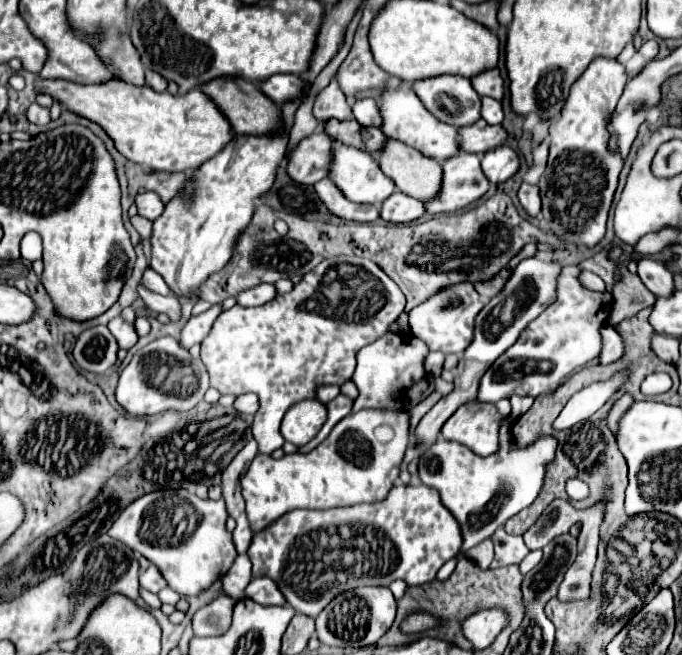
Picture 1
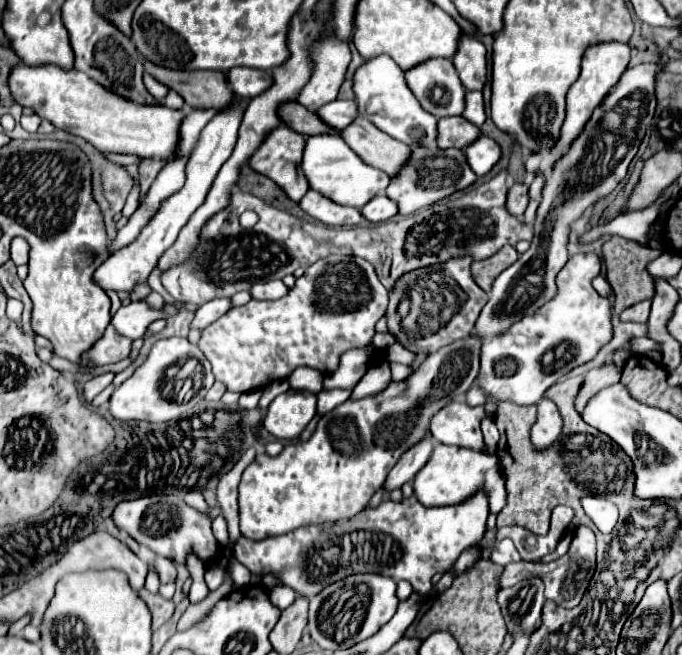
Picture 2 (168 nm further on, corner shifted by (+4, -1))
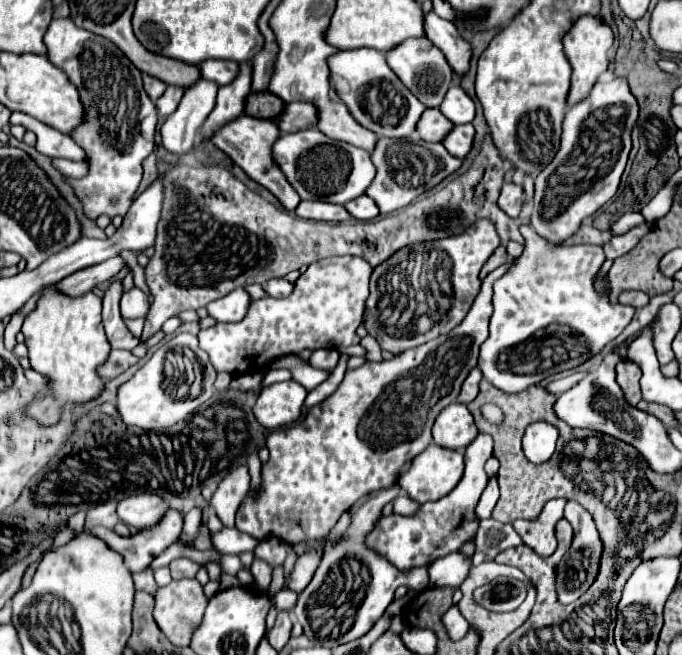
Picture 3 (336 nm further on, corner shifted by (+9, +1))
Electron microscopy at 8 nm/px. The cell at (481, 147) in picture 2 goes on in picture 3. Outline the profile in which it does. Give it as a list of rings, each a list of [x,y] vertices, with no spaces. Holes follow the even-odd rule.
[[[461,124],[461,126],[453,126],[453,132],[449,132],[441,144],[445,146],[445,150],[449,150],[449,154],[463,158],[471,150],[473,136],[475,136],[473,124]]]

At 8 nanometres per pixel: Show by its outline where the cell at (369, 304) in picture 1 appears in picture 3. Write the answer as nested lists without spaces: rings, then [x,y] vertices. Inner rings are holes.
[[[335,256],[313,262],[295,282],[289,298],[253,300],[247,316],[235,324],[215,324],[199,332],[199,346],[211,358],[217,372],[239,376],[261,370],[275,356],[297,354],[305,348],[339,348],[359,344],[355,330],[363,320],[365,300],[369,296],[371,266],[357,256]]]

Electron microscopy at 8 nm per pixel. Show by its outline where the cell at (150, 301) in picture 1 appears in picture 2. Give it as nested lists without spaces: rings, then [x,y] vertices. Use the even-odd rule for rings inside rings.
[[[238,98],[238,102],[234,102],[230,108],[218,112],[202,130],[200,140],[186,164],[186,182],[184,186],[174,192],[174,196],[166,198],[166,204],[162,204],[162,208],[158,210],[158,214],[154,214],[154,220],[150,220],[150,224],[146,224],[146,228],[142,228],[138,240],[134,240],[134,244],[128,244],[126,248],[120,248],[118,252],[114,252],[114,256],[110,256],[96,272],[94,272],[94,280],[104,288],[104,290],[116,290],[116,292],[132,292],[134,286],[142,284],[148,280],[152,268],[156,266],[158,258],[164,254],[166,248],[170,248],[170,244],[174,244],[174,240],[178,238],[180,226],[186,224],[186,220],[192,216],[192,212],[204,202],[206,192],[214,180],[214,176],[218,174],[220,166],[224,164],[224,160],[232,154],[234,144],[236,144],[236,136],[238,136],[238,126],[242,120],[242,114],[248,106],[246,98]]]

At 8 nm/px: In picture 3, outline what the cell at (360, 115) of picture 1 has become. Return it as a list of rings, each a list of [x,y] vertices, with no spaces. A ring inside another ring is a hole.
[[[305,102],[285,104],[285,114],[275,122],[281,132],[299,132],[317,126],[317,108]]]

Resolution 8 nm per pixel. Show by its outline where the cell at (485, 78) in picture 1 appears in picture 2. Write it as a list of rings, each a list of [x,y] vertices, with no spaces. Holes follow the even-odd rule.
[[[464,34],[452,64],[466,90],[484,88],[484,84],[486,84],[486,48],[482,42],[468,38]]]

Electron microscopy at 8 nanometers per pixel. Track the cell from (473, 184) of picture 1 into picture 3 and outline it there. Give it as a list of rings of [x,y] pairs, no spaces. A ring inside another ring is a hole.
[[[415,132],[409,138],[379,138],[377,146],[371,152],[371,158],[377,174],[365,194],[375,200],[381,214],[391,214],[393,210],[407,206],[427,188],[433,188],[461,166],[461,160],[451,156],[441,144],[425,142]]]

